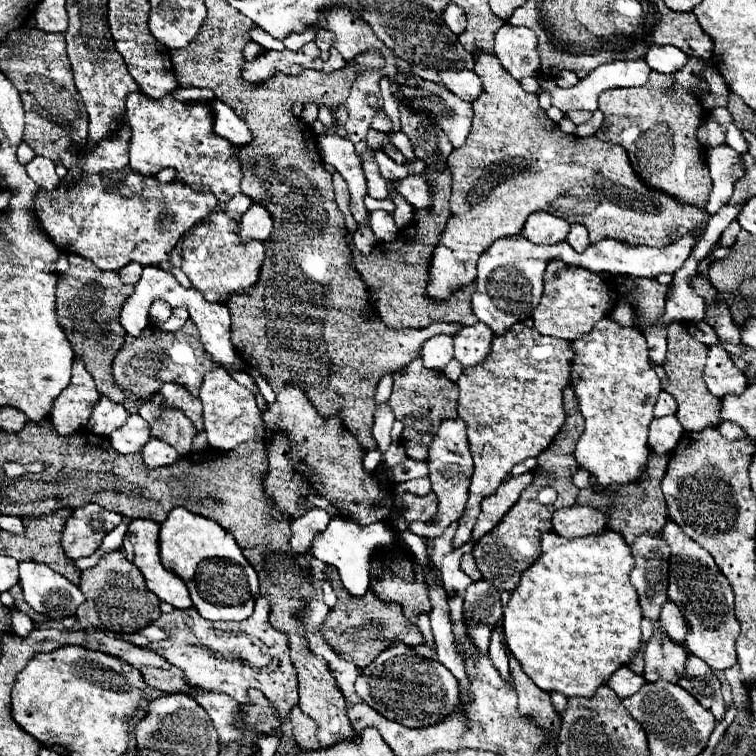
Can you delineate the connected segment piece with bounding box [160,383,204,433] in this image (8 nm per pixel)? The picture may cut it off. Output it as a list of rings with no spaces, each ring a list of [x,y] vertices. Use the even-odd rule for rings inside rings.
[[[164,383],[164,387],[160,389],[160,393],[164,395],[164,407],[166,409],[182,409],[186,413],[186,417],[194,423],[196,431],[202,433],[204,431],[204,423],[202,423],[202,407],[200,407],[200,399],[194,397],[188,389],[184,389],[178,383]]]

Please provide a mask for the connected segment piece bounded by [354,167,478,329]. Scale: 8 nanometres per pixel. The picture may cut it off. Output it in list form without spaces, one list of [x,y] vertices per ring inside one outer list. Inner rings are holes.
[[[446,167],[446,171],[432,171],[428,173],[428,177],[434,183],[432,187],[434,209],[418,209],[414,223],[410,227],[398,231],[398,237],[392,243],[378,243],[368,257],[354,255],[354,263],[362,275],[362,281],[366,283],[368,289],[374,291],[374,307],[382,323],[390,329],[408,329],[408,327],[420,329],[436,321],[458,323],[462,327],[478,323],[478,317],[472,313],[470,307],[474,283],[460,287],[456,295],[450,295],[446,303],[434,303],[432,299],[426,299],[426,275],[430,269],[430,259],[450,217],[450,207],[448,207],[450,171]]]

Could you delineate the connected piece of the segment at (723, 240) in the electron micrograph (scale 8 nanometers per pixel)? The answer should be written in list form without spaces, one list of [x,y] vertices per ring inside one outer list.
[[[738,221],[730,223],[730,227],[726,227],[726,231],[724,231],[722,237],[720,237],[720,247],[732,247],[732,245],[736,243],[736,235],[738,235],[738,231],[740,231]]]

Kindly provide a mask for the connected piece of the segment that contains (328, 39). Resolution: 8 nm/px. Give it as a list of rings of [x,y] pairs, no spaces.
[[[320,29],[318,31],[318,37],[316,37],[316,45],[318,45],[320,53],[322,53],[322,59],[326,59],[328,57],[328,51],[334,45],[334,35],[330,35],[330,31],[326,31],[326,29]]]

